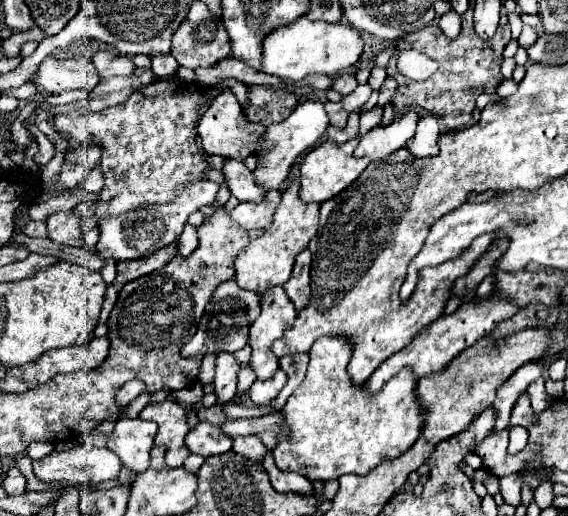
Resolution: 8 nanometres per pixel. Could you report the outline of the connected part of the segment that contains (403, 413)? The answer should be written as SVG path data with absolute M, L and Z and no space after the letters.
M324 336L318 338L310 348L310 366L304 382L288 398L284 406L286 426L292 430L290 438L280 438L280 444L272 450L276 466L282 472L298 472L308 480L332 480L344 474L368 474L374 470L382 458L400 456L406 452L420 436L424 428L424 408L416 398L418 378L412 370L400 370L394 378L384 384L380 394L364 394L364 384L352 384L348 376L348 362L352 358L352 342L344 336Z

